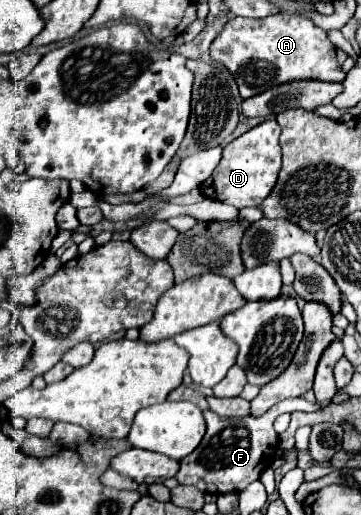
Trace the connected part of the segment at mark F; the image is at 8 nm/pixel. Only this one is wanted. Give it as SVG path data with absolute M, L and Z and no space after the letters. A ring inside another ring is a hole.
M289 397L289 399L283 399L281 403L277 403L273 409L269 409L261 417L227 419L227 417L219 417L213 411L205 411L203 417L207 423L207 433L205 433L203 441L199 443L199 447L179 461L179 471L177 471L175 479L181 485L193 485L193 487L197 487L205 493L213 493L213 495L227 493L227 491L239 493L249 483L257 481L261 471L267 465L271 465L277 455L279 439L273 429L273 421L281 413L317 411L317 409L319 409L319 403L309 403L303 397Z

